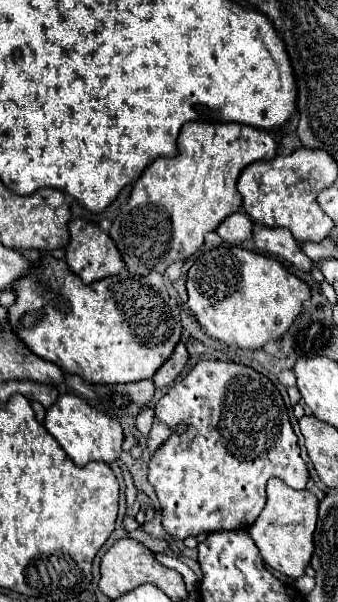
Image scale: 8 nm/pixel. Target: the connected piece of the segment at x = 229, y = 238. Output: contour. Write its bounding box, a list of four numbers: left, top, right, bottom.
[217,211,253,245]

